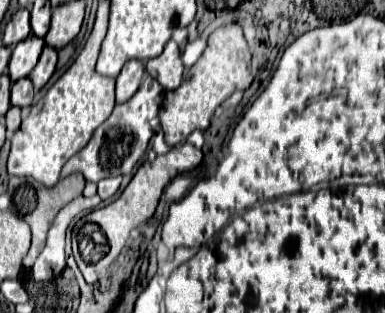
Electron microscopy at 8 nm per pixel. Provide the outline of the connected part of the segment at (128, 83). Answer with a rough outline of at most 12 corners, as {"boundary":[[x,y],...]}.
{"boundary":[[128,61],[116,77],[116,103],[126,103],[144,77],[142,61]]}

